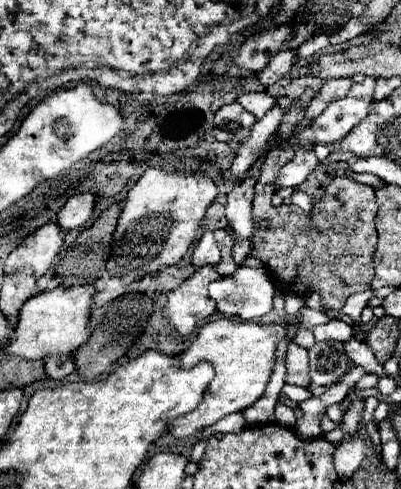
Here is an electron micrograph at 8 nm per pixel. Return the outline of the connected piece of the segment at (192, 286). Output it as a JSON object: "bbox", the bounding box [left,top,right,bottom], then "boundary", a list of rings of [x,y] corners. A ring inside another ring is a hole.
{"bbox":[167,267,221,335],"boundary":[[[201,267],[167,295],[169,319],[181,335],[191,335],[199,321],[215,313],[215,301],[207,293],[207,285],[215,279],[221,279],[215,267]]]}

